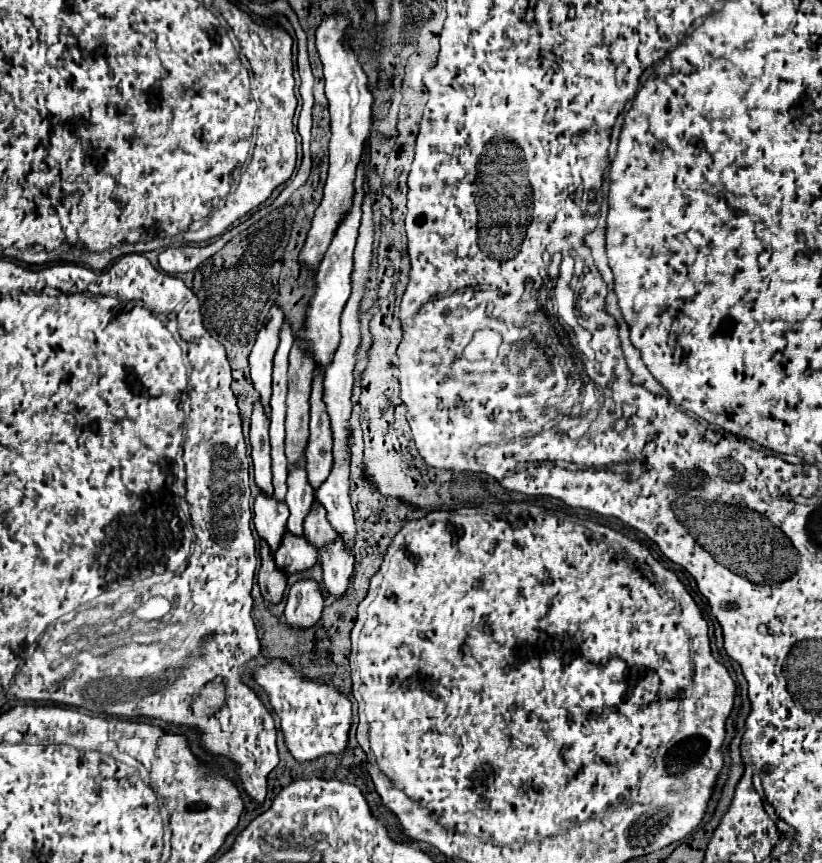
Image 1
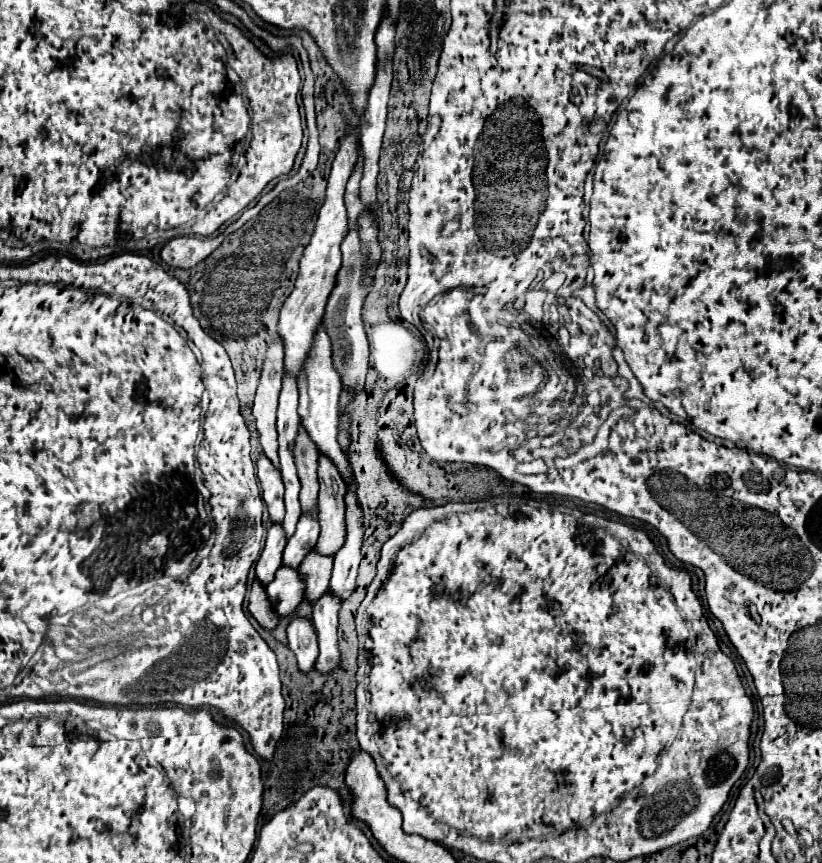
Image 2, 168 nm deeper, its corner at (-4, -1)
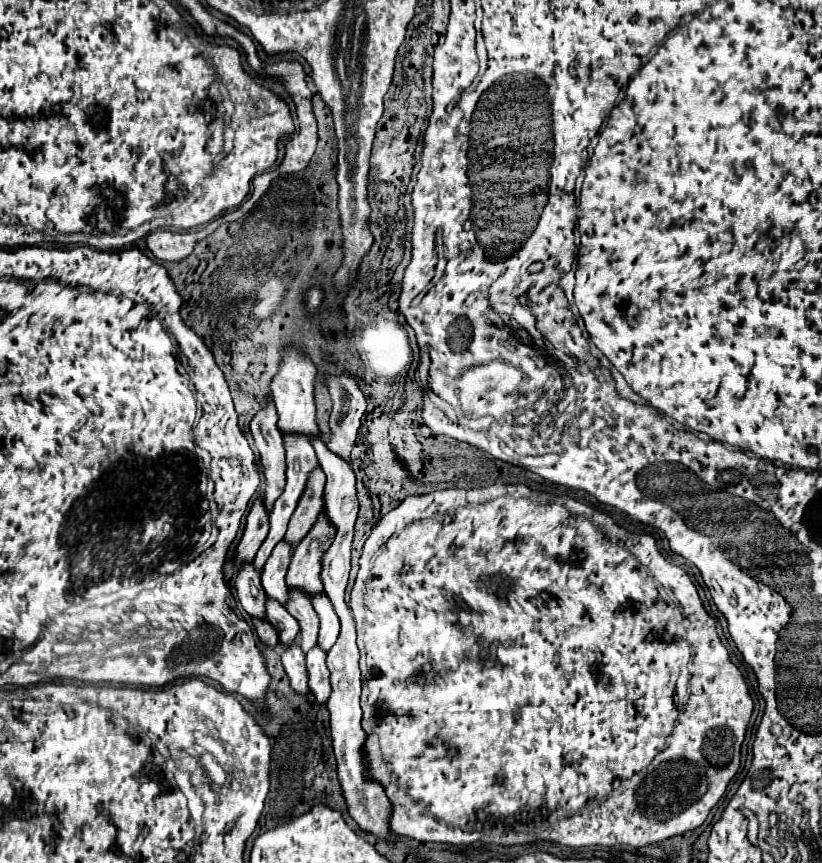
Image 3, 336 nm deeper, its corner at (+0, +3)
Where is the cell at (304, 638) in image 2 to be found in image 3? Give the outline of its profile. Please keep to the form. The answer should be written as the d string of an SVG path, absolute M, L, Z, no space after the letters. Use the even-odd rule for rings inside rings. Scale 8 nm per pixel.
M298 643L292 647L286 647L282 651L282 665L290 677L290 685L296 693L306 693L308 691L308 671L306 671L306 661L304 661L304 651Z

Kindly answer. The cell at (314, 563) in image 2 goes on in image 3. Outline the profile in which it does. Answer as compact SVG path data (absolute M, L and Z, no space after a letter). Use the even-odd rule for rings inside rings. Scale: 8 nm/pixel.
M288 587L288 603L284 607L298 619L300 633L302 633L302 649L304 653L316 645L318 639L318 615L310 603L310 595L304 595L304 591L296 591L296 587Z

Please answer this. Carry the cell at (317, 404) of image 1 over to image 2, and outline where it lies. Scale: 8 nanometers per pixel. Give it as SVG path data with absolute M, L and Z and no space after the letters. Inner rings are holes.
M320 455L320 495L318 495L318 523L320 535L314 545L314 551L326 557L334 557L336 551L344 545L346 537L346 485L340 479L336 467L332 467L330 459Z

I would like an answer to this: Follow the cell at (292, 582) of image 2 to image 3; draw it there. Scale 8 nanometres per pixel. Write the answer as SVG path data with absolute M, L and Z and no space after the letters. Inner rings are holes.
M266 597L266 619L276 627L282 643L290 645L296 639L296 633L300 631L300 627L296 619L280 603L276 603L276 599Z

